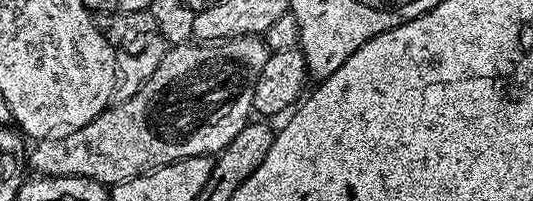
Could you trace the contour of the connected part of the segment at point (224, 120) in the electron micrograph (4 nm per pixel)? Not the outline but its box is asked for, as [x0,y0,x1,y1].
[26,34,270,184]

